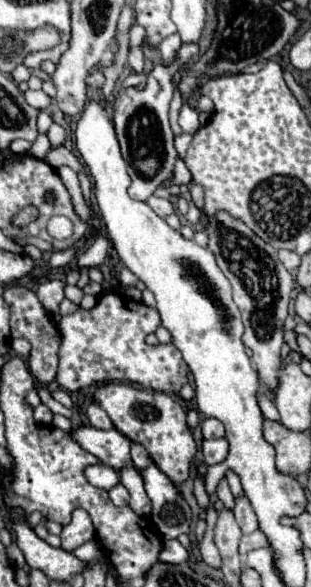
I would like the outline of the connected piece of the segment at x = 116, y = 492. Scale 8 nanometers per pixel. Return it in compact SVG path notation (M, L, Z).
M118 483L116 487L112 487L112 489L108 491L108 495L110 495L110 499L112 499L114 505L128 505L130 495L128 495L128 491L126 491L126 487L124 487L122 483Z

